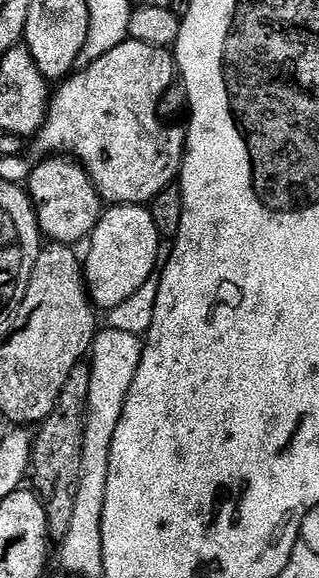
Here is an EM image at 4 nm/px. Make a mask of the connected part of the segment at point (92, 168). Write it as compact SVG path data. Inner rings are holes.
M126 40L120 43L120 47L112 47L112 51L108 51L108 55L100 55L100 59L96 59L88 66L79 68L73 75L65 78L57 86L58 89L53 90L52 96L49 98L46 112L42 118L42 123L38 127L36 134L36 142L38 141L38 149L42 155L62 155L75 160L85 169L90 181L94 184L95 191L103 202L115 205L142 205L150 203L155 197L165 191L166 188L173 186L176 181L176 174L180 169L180 161L170 150L170 133L162 126L162 121L158 118L158 104L162 101L162 96L166 93L166 88L176 81L176 62L169 48L157 49L148 43L140 43L139 41Z

